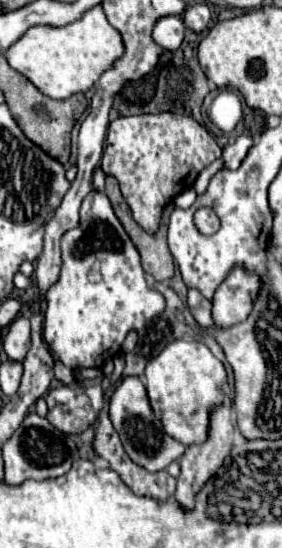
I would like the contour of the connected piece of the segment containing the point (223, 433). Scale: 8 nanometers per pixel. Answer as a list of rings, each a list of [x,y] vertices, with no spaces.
[[[221,403],[217,407],[211,407],[211,417],[209,417],[209,435],[205,443],[199,445],[189,445],[183,453],[183,457],[179,459],[181,465],[181,475],[177,477],[177,491],[175,491],[175,499],[185,507],[191,509],[193,507],[193,497],[195,493],[205,485],[205,481],[221,467],[223,459],[229,455],[231,449],[231,441],[233,441],[233,419],[231,419],[231,407],[227,403]]]

